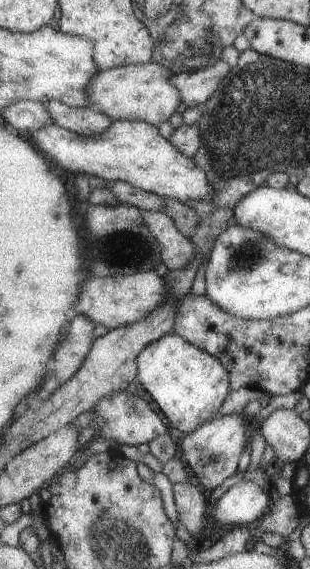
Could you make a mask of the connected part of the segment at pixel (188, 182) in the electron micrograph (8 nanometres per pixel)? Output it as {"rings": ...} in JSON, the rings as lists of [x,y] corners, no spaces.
{"rings":[[[116,120],[103,134],[96,136],[80,136],[68,129],[53,123],[34,132],[27,132],[27,137],[37,143],[41,151],[51,155],[62,169],[77,171],[87,177],[97,176],[109,181],[123,180],[139,189],[160,195],[162,198],[173,198],[180,202],[210,201],[216,195],[214,187],[210,184],[206,171],[194,163],[176,145],[159,133],[158,126],[135,120]]]}

